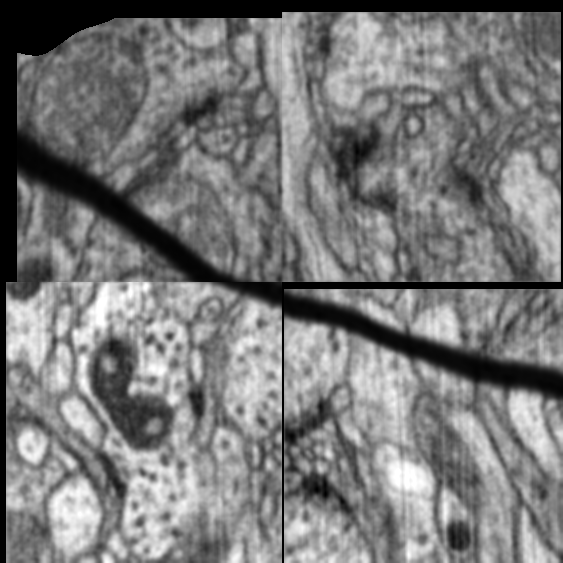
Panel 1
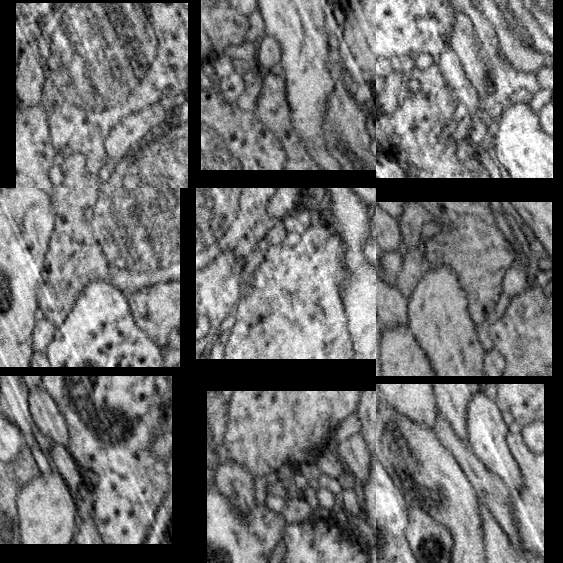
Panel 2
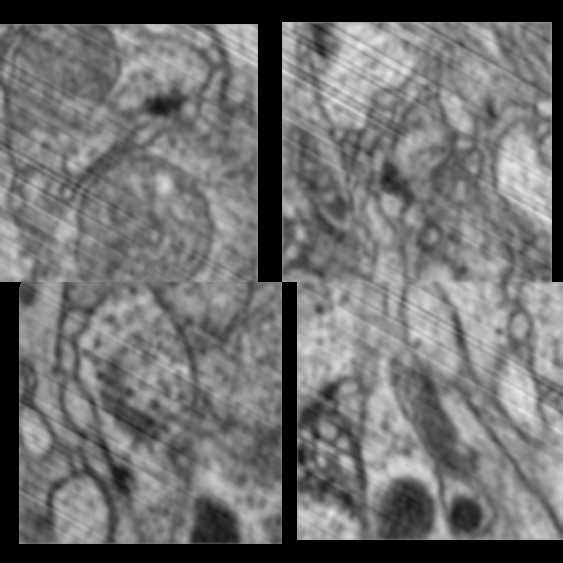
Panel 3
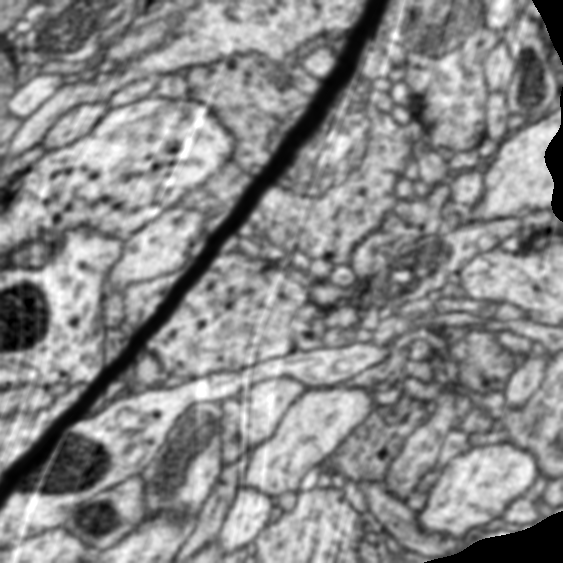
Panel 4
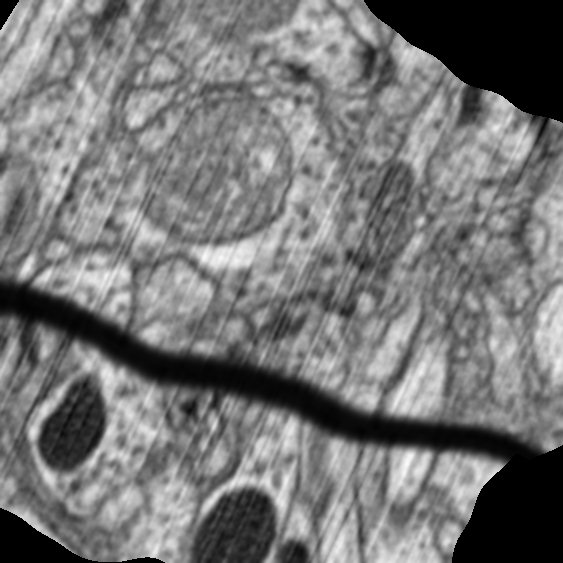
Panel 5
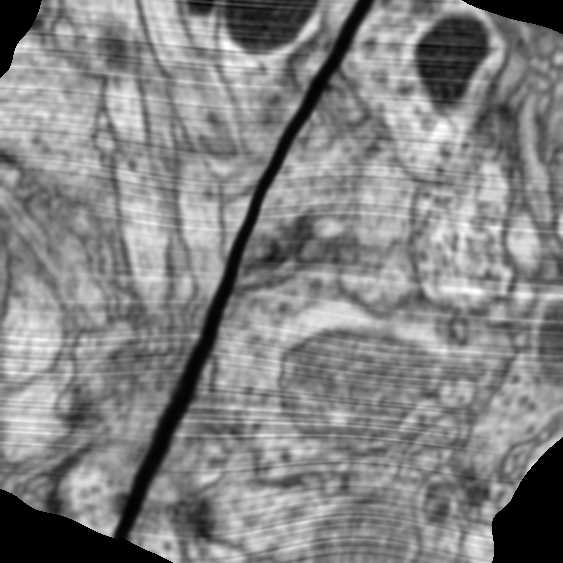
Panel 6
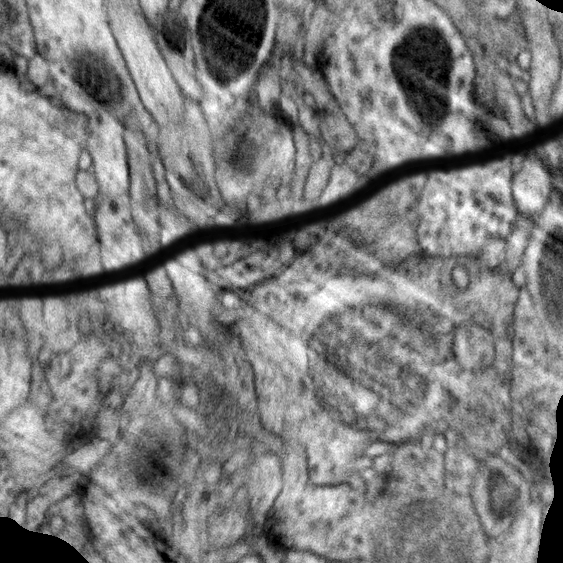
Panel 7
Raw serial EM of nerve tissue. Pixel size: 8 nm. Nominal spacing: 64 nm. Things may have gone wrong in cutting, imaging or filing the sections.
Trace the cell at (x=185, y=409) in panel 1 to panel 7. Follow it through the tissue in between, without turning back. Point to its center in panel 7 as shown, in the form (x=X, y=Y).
(x=463, y=197)

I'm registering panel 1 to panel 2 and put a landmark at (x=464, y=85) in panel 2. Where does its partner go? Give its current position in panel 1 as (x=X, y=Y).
(x=465, y=123)

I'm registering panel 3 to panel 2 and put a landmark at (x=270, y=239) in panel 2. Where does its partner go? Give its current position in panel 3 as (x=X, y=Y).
(x=238, y=280)

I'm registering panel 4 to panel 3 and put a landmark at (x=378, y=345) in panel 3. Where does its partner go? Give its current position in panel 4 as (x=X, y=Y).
(x=205, y=380)

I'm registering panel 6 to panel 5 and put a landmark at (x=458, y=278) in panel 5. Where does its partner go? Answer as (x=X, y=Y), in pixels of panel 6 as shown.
(x=142, y=346)

